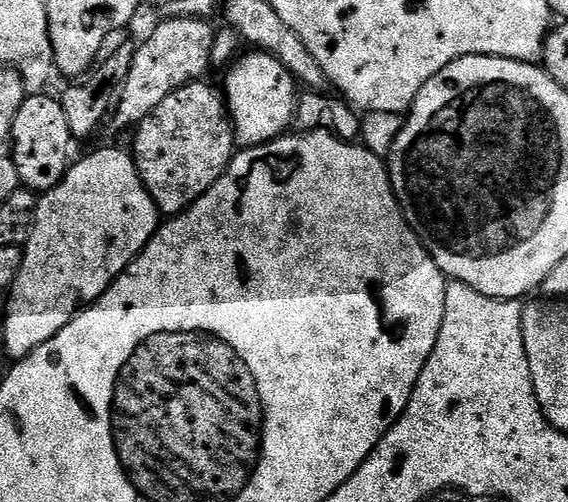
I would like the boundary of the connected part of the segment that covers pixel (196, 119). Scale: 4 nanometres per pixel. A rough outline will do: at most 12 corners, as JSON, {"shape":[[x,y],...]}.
{"shape":[[223,95],[164,96],[132,157],[159,211],[181,214],[236,153]]}

